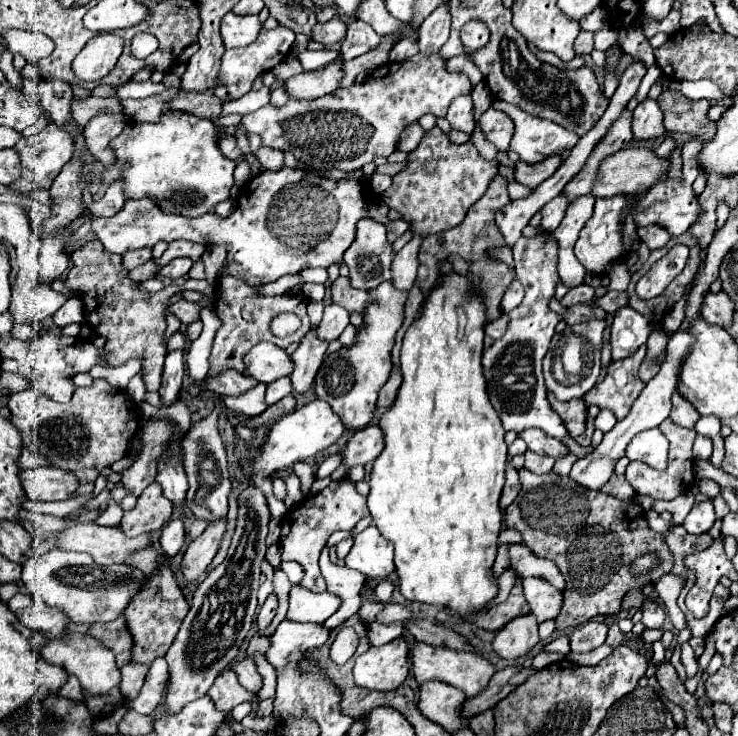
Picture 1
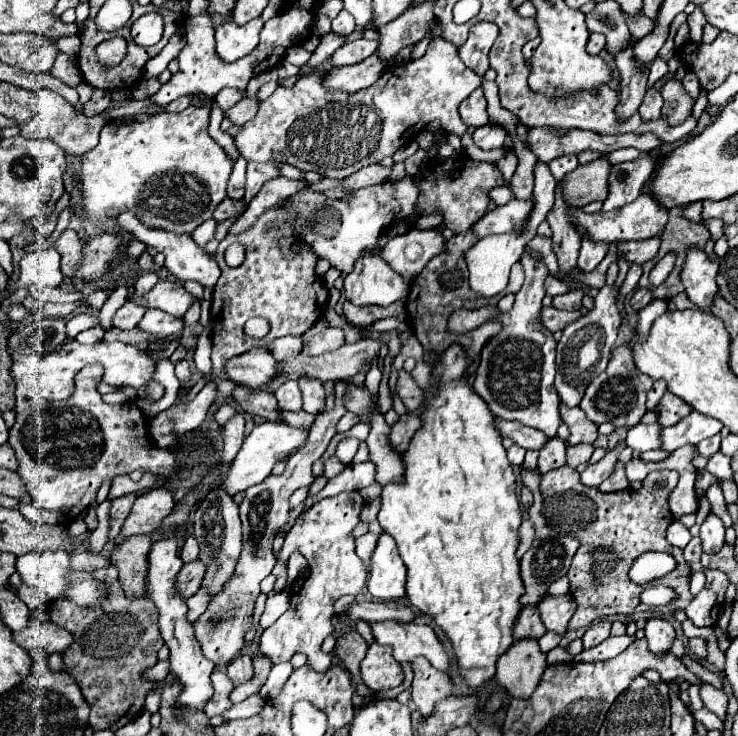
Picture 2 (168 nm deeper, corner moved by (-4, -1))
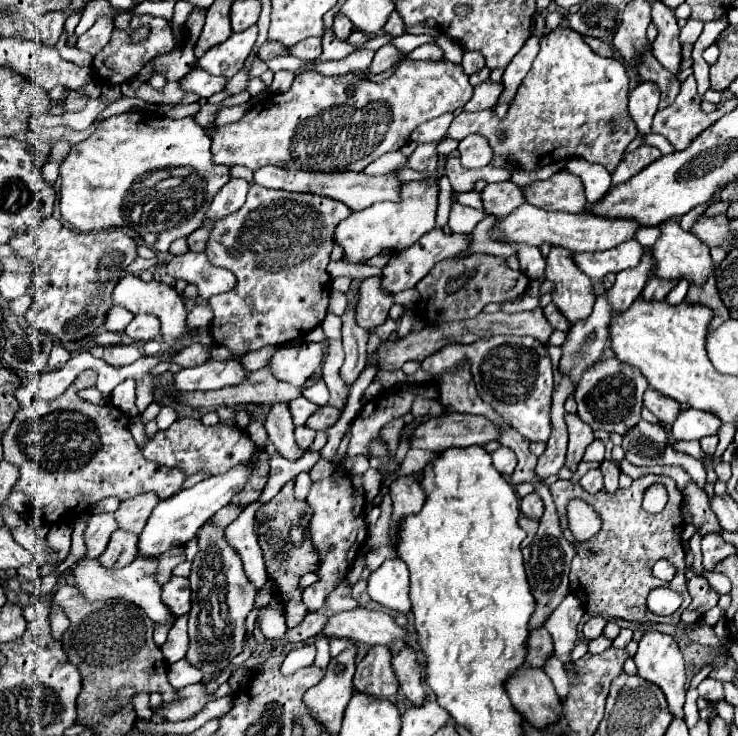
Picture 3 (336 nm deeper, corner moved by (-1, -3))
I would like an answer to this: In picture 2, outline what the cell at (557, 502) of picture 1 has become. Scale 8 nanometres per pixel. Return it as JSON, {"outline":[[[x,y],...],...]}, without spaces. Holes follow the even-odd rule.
{"outline":[[[563,466],[561,470],[551,470],[547,474],[541,476],[541,492],[545,494],[545,516],[549,518],[549,526],[557,528],[557,530],[565,530],[567,534],[573,534],[575,538],[579,538],[581,546],[577,550],[577,554],[573,556],[573,564],[569,568],[569,582],[571,582],[571,596],[577,602],[577,610],[569,622],[569,630],[577,630],[583,626],[589,626],[593,620],[601,620],[613,614],[635,614],[635,612],[665,612],[669,614],[671,610],[685,610],[689,606],[689,602],[693,600],[693,594],[689,592],[689,574],[691,568],[687,566],[685,558],[683,558],[683,550],[671,546],[665,536],[667,536],[667,526],[673,522],[673,514],[669,510],[669,494],[673,492],[673,488],[677,486],[677,472],[671,470],[655,470],[651,472],[651,476],[645,480],[641,490],[621,490],[621,492],[613,492],[613,494],[603,494],[599,488],[589,488],[585,484],[581,484],[579,480],[579,472]],[[657,480],[667,480],[665,488],[655,488]],[[649,550],[657,550],[657,552],[667,552],[677,560],[677,570],[665,574],[663,578],[657,578],[657,584],[667,584],[671,588],[675,588],[679,592],[679,600],[667,608],[653,608],[653,606],[645,606],[639,600],[639,594],[645,590],[645,586],[633,584],[629,580],[629,568],[633,564],[635,558],[639,558],[641,554],[649,552]]]}

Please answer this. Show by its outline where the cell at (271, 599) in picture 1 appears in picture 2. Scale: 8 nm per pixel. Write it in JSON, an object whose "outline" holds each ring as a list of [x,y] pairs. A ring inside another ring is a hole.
{"outline":[[[279,592],[279,594],[269,594],[267,598],[267,606],[265,606],[265,612],[261,616],[261,628],[269,628],[283,612],[289,610],[289,604],[291,604],[291,596],[289,592]]]}

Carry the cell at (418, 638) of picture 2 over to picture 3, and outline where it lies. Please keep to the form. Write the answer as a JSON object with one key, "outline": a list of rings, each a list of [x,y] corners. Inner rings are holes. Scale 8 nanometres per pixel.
{"outline":[[[358,608],[354,612],[330,616],[328,624],[324,626],[324,634],[332,638],[352,638],[354,642],[364,642],[370,646],[390,646],[394,640],[406,640],[408,630],[398,626],[386,612]]]}

